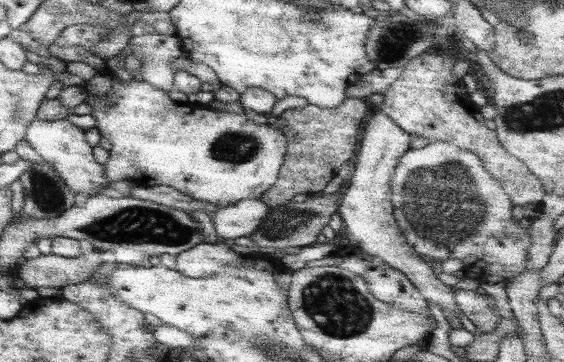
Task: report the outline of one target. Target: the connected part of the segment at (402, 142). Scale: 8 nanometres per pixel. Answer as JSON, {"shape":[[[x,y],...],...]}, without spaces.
{"shape":[[[376,106],[373,107],[371,115],[364,121],[360,133],[359,143],[355,152],[355,162],[352,172],[346,180],[345,190],[340,197],[340,204],[338,205],[337,213],[342,217],[342,223],[345,225],[349,245],[357,248],[367,255],[379,257],[383,263],[393,267],[397,272],[403,273],[409,279],[412,287],[416,288],[423,298],[441,310],[449,310],[453,316],[459,316],[459,306],[455,302],[455,293],[451,287],[444,285],[437,278],[433,271],[431,263],[427,263],[421,259],[409,244],[402,231],[397,225],[394,218],[394,207],[392,206],[392,191],[391,180],[395,171],[395,166],[398,164],[399,158],[409,150],[409,143],[413,140],[413,136],[409,135],[404,129],[401,129],[386,113],[383,113]]]}

